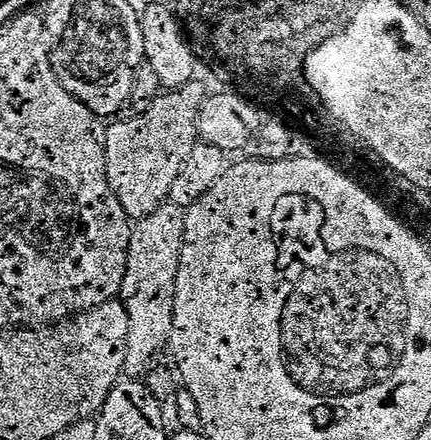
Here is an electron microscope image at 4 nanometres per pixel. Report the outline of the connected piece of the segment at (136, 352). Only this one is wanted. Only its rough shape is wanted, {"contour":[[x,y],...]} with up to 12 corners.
{"contour":[[165,203],[131,233],[120,302],[125,375],[169,347],[186,208]]}

